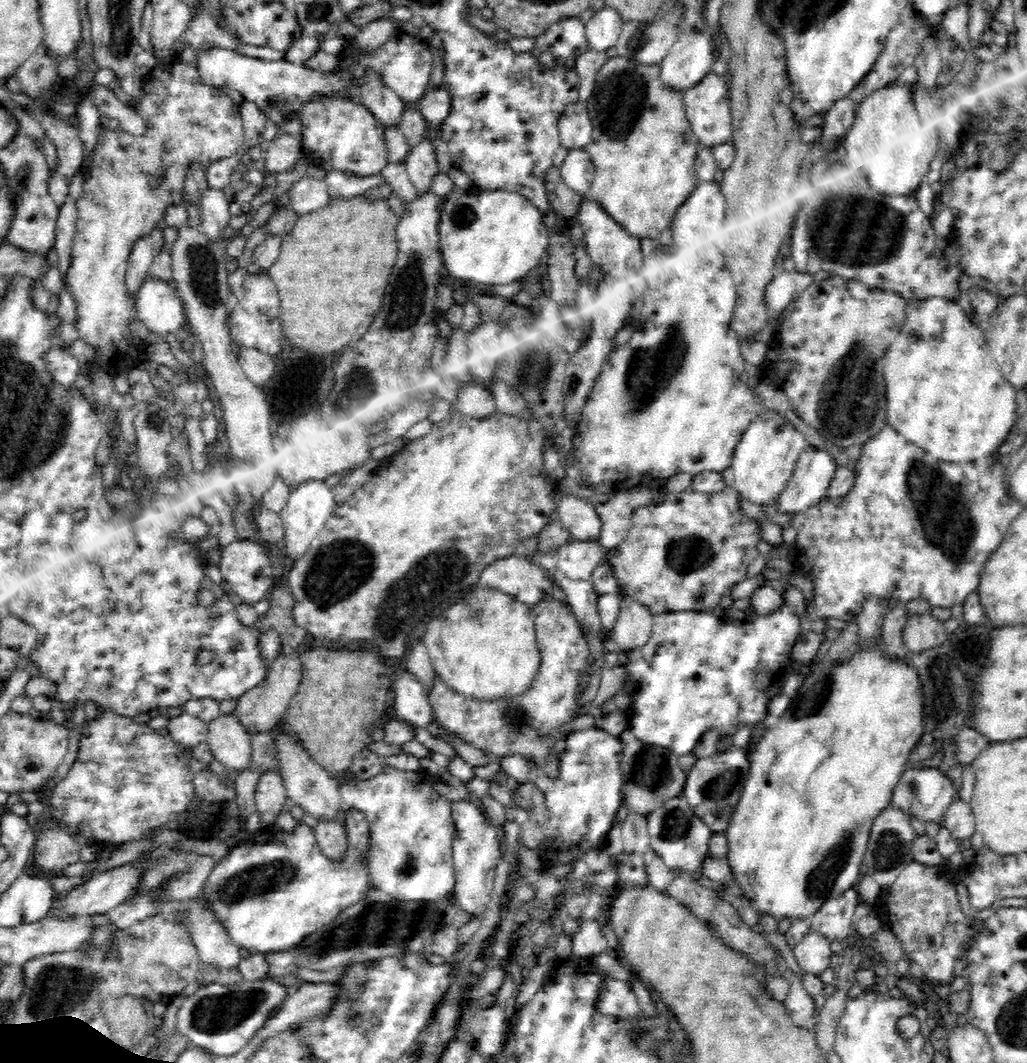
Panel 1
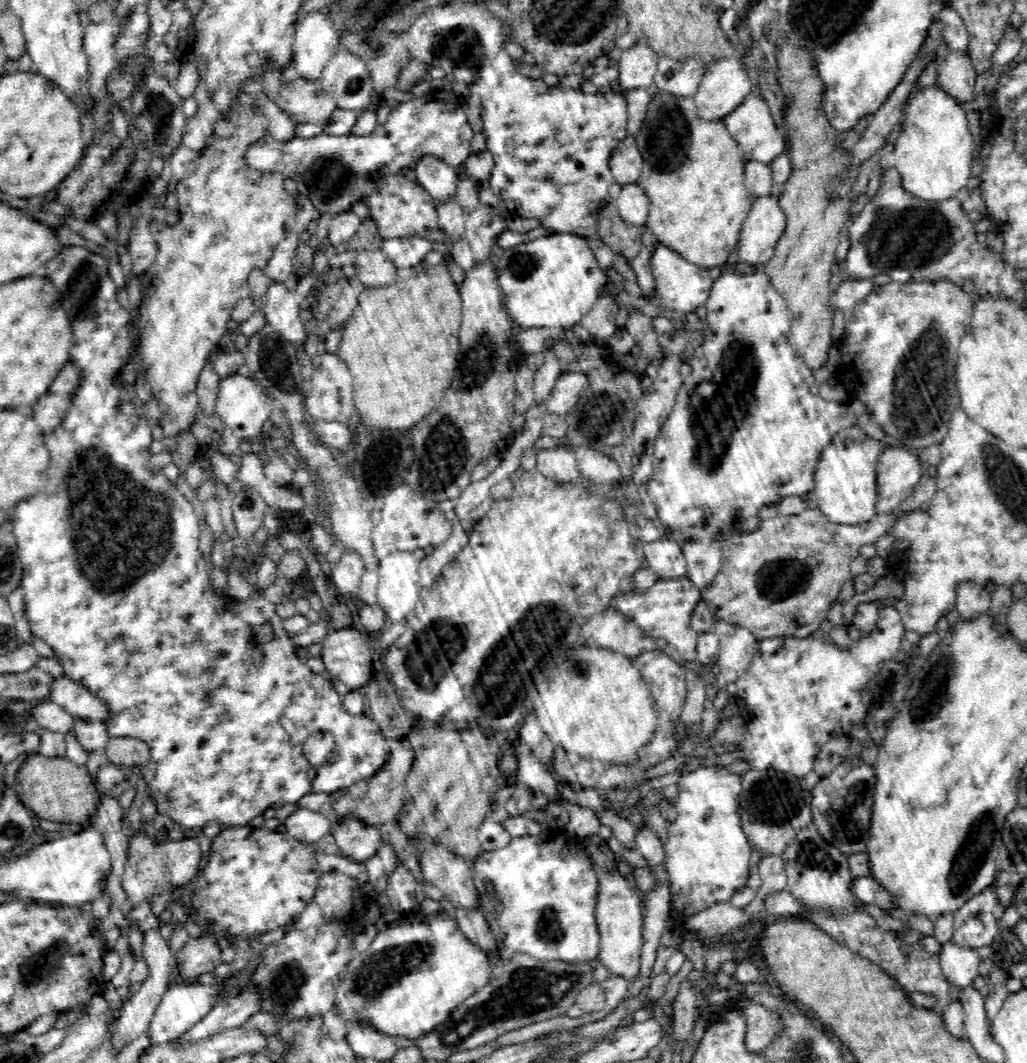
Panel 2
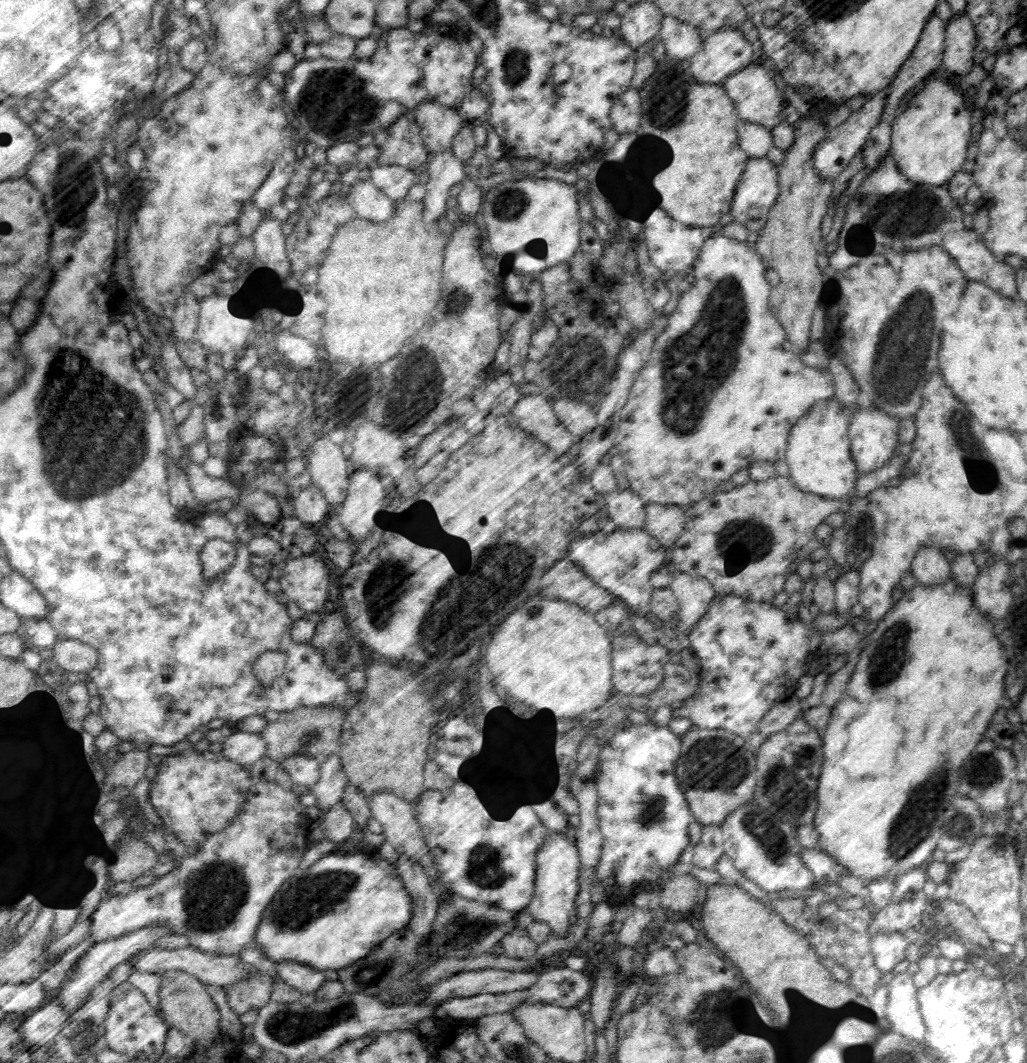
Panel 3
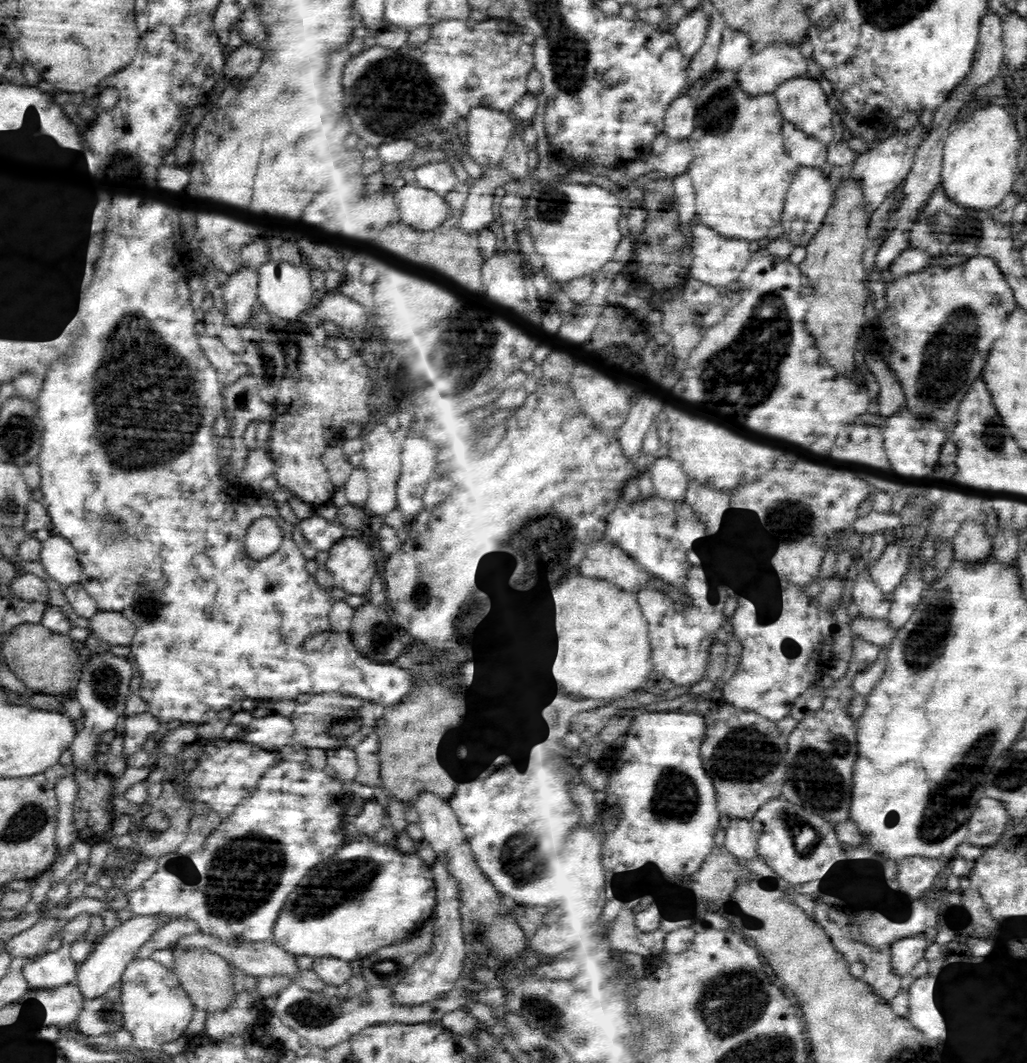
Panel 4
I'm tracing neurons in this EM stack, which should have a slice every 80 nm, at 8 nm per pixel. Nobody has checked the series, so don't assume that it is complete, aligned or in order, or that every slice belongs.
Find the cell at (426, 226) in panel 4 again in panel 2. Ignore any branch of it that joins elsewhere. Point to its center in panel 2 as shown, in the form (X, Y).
(373, 268)

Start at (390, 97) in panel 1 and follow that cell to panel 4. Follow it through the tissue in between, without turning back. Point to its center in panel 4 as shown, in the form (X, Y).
(488, 132)

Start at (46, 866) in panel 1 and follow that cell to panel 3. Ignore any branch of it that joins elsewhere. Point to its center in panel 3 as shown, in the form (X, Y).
(134, 859)

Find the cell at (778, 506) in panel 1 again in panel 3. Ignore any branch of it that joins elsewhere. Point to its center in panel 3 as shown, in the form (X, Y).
(873, 435)

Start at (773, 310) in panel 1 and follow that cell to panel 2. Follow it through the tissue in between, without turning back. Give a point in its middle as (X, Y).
(845, 297)

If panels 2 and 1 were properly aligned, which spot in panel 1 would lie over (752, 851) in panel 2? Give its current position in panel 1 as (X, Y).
(621, 819)

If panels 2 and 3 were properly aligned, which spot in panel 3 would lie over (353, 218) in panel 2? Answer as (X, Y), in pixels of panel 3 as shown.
(347, 145)

